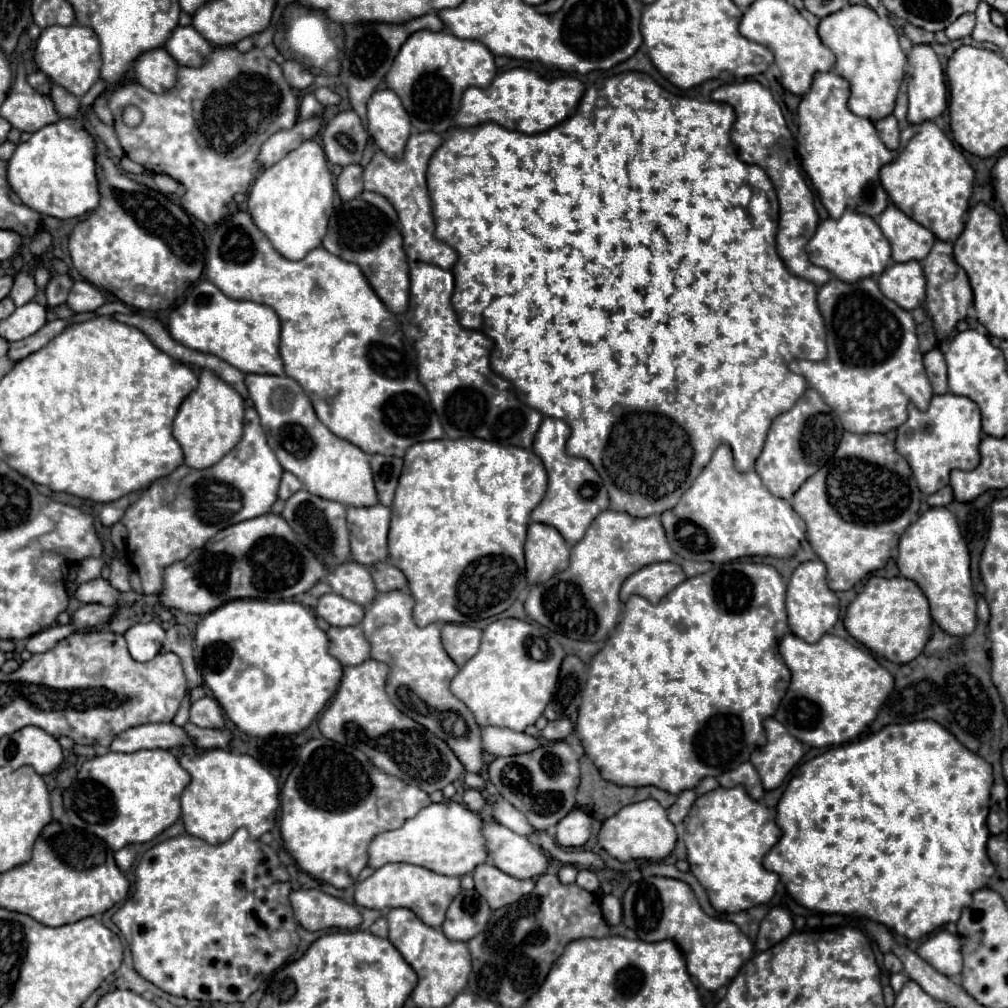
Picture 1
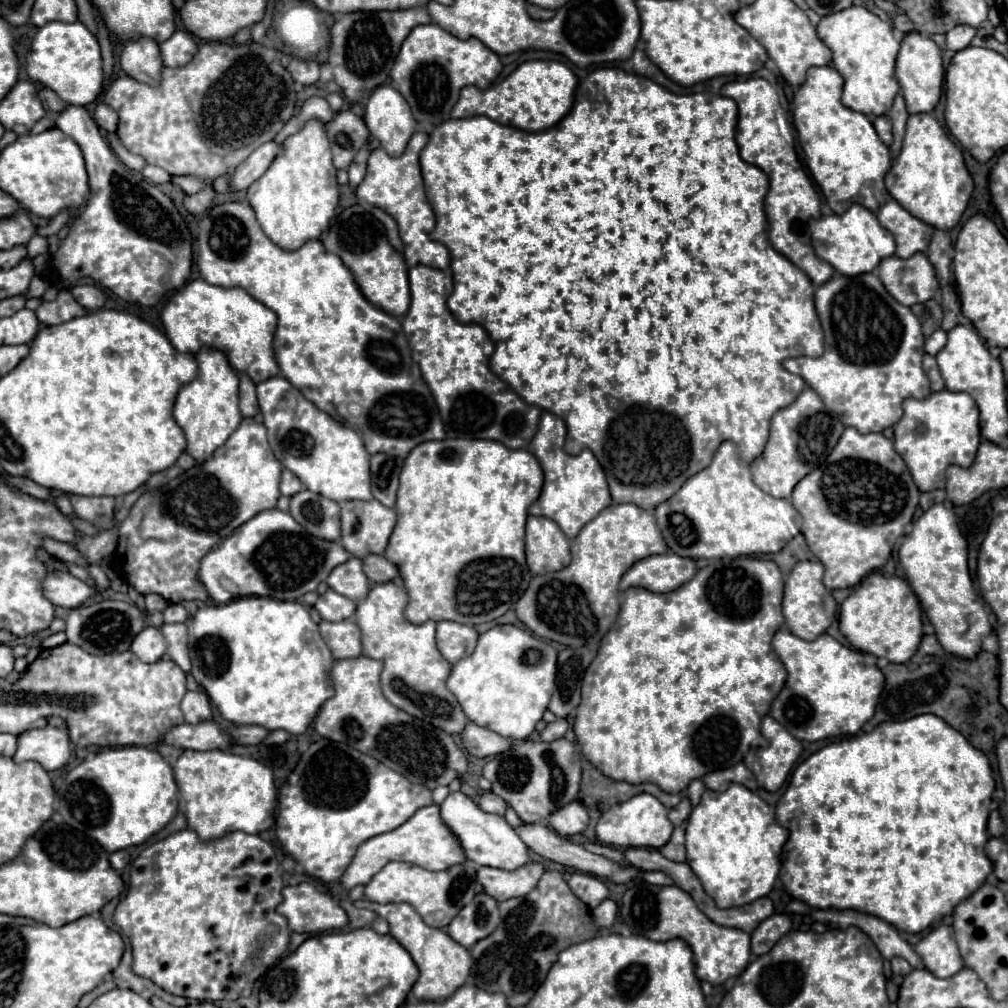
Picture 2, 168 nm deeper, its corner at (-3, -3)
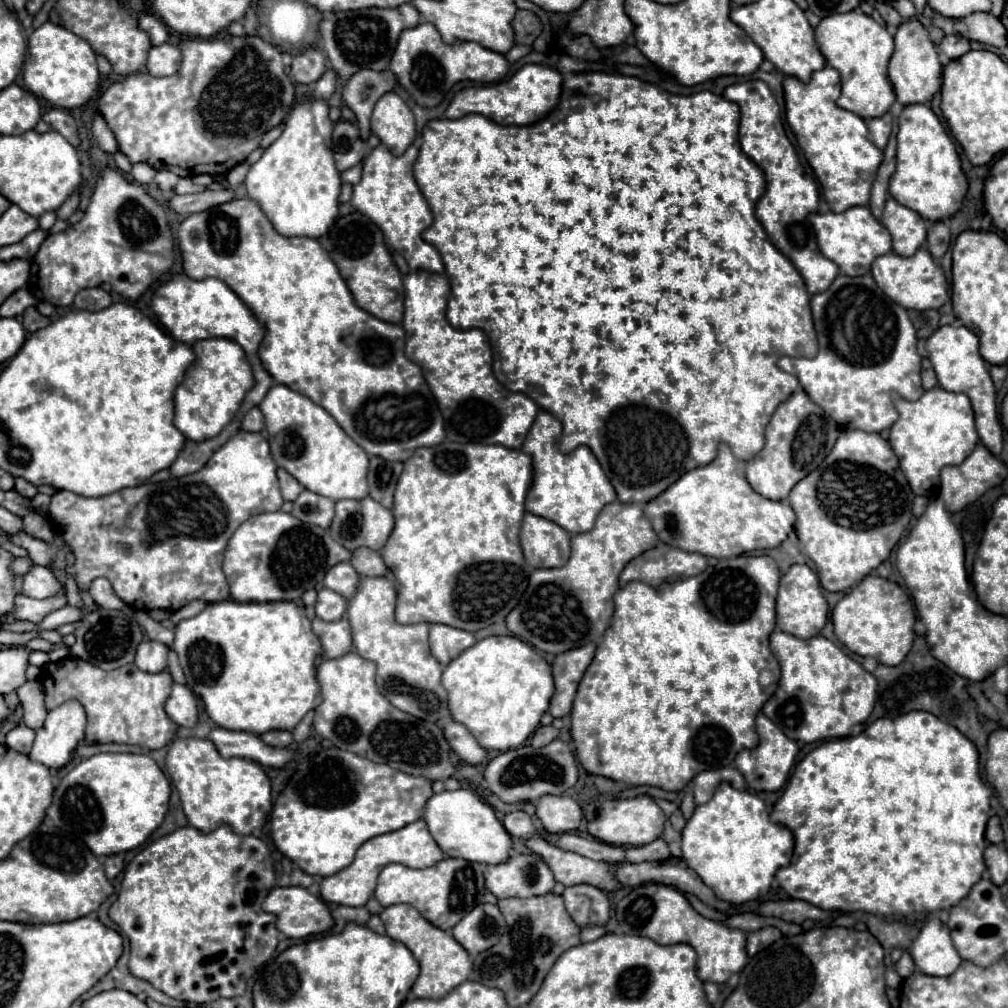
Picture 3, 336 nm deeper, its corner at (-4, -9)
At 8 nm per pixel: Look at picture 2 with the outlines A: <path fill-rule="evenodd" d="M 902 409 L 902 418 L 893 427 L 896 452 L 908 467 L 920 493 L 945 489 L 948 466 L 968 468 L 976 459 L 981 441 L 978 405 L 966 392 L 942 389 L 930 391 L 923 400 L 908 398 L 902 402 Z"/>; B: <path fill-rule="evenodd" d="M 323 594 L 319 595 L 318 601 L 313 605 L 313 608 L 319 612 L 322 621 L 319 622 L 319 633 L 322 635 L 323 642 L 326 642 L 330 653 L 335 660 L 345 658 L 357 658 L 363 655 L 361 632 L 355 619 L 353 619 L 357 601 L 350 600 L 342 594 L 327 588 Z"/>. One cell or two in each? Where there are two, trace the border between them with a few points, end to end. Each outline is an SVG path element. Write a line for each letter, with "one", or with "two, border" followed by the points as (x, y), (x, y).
A: one
B: two, border (352, 618), (346, 617), (339, 621), (322, 619)

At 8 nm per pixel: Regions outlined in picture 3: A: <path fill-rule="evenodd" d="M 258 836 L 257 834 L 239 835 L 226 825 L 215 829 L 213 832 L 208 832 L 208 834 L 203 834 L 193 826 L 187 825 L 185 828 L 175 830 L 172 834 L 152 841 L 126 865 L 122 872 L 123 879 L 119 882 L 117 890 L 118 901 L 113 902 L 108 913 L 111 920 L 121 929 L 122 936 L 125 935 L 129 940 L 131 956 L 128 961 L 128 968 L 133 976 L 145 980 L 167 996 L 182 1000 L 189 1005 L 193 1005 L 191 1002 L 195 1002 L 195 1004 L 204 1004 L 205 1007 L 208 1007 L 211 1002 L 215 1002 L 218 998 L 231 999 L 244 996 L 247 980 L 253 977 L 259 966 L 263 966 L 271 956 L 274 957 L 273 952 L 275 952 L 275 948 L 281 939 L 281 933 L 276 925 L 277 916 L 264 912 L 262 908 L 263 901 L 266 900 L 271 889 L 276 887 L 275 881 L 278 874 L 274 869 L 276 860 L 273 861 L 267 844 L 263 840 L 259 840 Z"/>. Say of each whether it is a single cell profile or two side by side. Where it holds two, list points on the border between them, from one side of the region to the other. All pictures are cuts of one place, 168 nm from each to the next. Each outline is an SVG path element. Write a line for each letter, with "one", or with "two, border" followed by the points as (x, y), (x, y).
A: one

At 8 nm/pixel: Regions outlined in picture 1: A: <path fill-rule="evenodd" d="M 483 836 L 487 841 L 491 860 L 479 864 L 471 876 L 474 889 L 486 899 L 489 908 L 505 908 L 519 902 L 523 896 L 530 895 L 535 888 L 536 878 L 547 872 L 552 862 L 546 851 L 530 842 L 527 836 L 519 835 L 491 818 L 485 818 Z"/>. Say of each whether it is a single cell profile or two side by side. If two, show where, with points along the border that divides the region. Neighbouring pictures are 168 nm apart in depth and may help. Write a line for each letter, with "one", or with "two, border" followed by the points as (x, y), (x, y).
A: two, border (490, 862), (517, 878), (531, 878), (534, 881)

